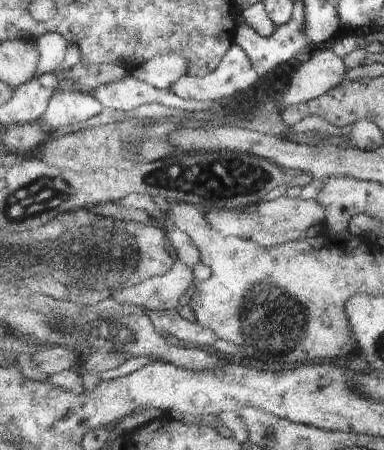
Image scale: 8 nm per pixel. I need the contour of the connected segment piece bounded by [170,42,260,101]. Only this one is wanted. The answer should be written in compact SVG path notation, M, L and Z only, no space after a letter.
M235 42L217 70L204 77L183 75L170 91L184 99L223 100L255 86L259 77L249 55Z

